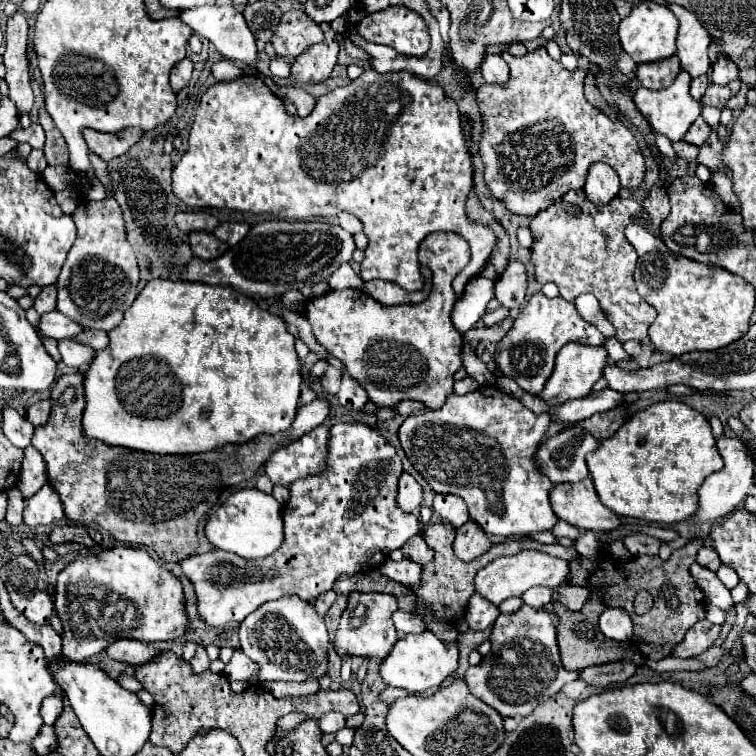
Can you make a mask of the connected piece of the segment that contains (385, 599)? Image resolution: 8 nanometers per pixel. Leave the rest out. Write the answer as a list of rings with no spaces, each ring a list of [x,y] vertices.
[[[365,592],[365,594],[351,594],[349,596],[349,610],[341,614],[339,630],[333,638],[335,650],[339,654],[351,654],[351,656],[375,656],[383,658],[387,650],[397,642],[397,630],[393,626],[393,612],[397,610],[397,598],[393,594],[383,592]]]

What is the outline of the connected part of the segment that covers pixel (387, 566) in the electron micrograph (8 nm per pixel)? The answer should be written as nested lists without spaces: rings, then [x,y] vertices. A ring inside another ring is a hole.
[[[387,558],[383,562],[383,566],[379,566],[379,572],[389,576],[391,580],[407,586],[407,588],[417,588],[421,586],[421,572],[423,572],[423,566],[421,564],[415,564],[407,558],[403,558],[401,562],[395,562],[391,558]]]

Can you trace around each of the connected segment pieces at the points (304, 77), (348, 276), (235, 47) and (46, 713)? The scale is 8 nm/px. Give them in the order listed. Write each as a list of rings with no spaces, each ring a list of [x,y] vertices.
[[[321,24],[325,38],[323,42],[307,48],[303,54],[299,54],[291,64],[291,80],[297,84],[307,82],[323,82],[329,78],[339,52],[339,42],[335,32],[329,24]]]
[[[349,264],[339,266],[339,270],[335,270],[329,278],[328,284],[332,290],[343,290],[343,288],[359,288],[361,290],[363,288],[363,282],[359,280],[357,272]]]
[[[195,6],[191,10],[181,10],[179,18],[199,36],[205,36],[209,42],[215,44],[215,48],[229,60],[239,62],[253,62],[257,58],[255,38],[251,30],[245,24],[243,14],[235,6]]]
[[[53,694],[53,696],[45,698],[43,704],[41,704],[41,718],[43,718],[43,724],[45,724],[45,726],[53,726],[55,720],[59,718],[61,710],[63,710],[63,698],[61,698],[61,696]]]

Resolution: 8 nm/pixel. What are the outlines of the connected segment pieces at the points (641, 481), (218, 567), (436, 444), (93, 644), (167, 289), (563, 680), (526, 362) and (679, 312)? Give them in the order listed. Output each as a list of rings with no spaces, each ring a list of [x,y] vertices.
[[[679,400],[651,404],[635,412],[599,450],[587,456],[589,476],[599,500],[617,516],[673,524],[697,510],[697,490],[703,480],[723,468],[709,420]]]
[[[361,422],[333,424],[329,430],[323,472],[311,478],[299,478],[289,486],[291,496],[283,506],[285,540],[277,552],[259,560],[247,560],[223,550],[211,550],[207,554],[197,554],[181,560],[185,576],[195,586],[201,618],[211,626],[223,626],[229,622],[241,624],[243,618],[247,618],[247,614],[257,610],[261,604],[293,594],[313,604],[321,594],[331,590],[333,582],[341,574],[357,574],[369,568],[377,568],[391,550],[401,548],[411,536],[419,534],[419,518],[415,514],[405,514],[395,504],[397,480],[401,472],[403,466],[395,448],[385,438],[381,438],[377,430]]]
[[[495,384],[479,386],[469,394],[449,394],[439,410],[425,410],[407,416],[399,428],[399,442],[413,468],[427,480],[437,494],[455,494],[465,500],[469,518],[477,522],[485,534],[495,536],[525,536],[529,532],[551,530],[557,516],[549,504],[551,480],[539,472],[535,452],[549,428],[549,416],[537,416],[521,400],[505,394]]]
[[[111,548],[65,566],[55,586],[55,612],[63,620],[63,662],[83,662],[115,640],[177,640],[187,634],[183,584],[143,548]]]
[[[157,278],[139,292],[133,306],[125,312],[123,322],[109,332],[109,346],[101,352],[95,352],[91,366],[83,372],[83,388],[85,388],[85,410],[83,410],[83,436],[91,440],[101,440],[107,446],[123,446],[149,454],[199,454],[207,450],[217,450],[225,444],[241,444],[259,434],[277,434],[291,426],[299,392],[303,384],[301,362],[295,352],[295,338],[287,332],[287,326],[281,318],[261,310],[255,300],[231,290],[227,286],[211,286],[201,282],[170,280]]]
[[[553,604],[543,608],[521,606],[517,612],[499,614],[491,632],[491,652],[483,656],[481,664],[465,672],[465,680],[473,696],[495,708],[501,716],[523,718],[529,716],[535,706],[557,694],[567,682],[579,678],[579,672],[567,672],[563,668],[557,646],[559,616],[553,612]]]
[[[539,292],[521,310],[513,328],[499,342],[495,362],[497,362],[497,368],[503,376],[515,380],[525,392],[537,394],[543,390],[547,378],[553,372],[555,354],[567,342],[579,342],[583,346],[601,346],[605,342],[605,336],[599,334],[591,324],[587,324],[585,320],[579,318],[573,302],[567,302],[561,296],[549,300]]]
[[[629,224],[627,240],[637,250],[635,286],[639,294],[657,310],[657,318],[649,328],[655,350],[681,356],[693,350],[719,350],[739,340],[749,330],[749,318],[755,308],[755,292],[749,282],[711,264],[701,264],[683,256],[675,256],[667,246],[649,234],[643,226]]]

